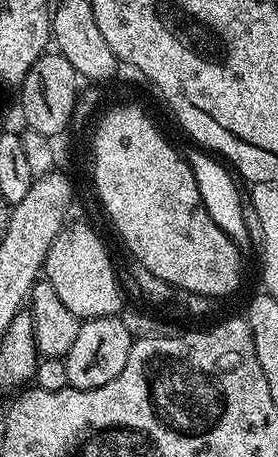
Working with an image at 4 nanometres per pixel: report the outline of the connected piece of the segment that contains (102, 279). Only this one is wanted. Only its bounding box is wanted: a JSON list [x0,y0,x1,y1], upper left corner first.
[44,222,124,321]

